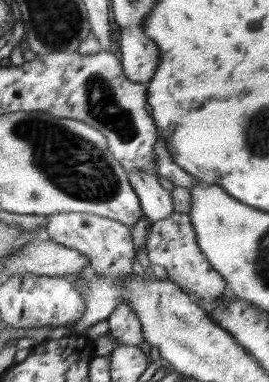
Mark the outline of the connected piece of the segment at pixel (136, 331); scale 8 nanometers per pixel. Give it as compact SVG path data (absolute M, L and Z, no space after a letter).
M118 304L118 308L110 314L107 321L109 336L120 345L140 347L145 341L140 320L128 304Z

